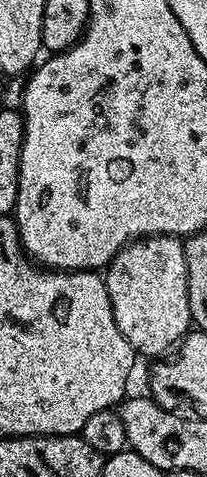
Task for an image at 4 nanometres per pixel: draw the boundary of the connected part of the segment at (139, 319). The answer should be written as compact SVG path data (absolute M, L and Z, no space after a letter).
M144 236L130 241L114 255L112 262L106 265L104 279L112 314L116 318L116 326L120 334L124 334L126 341L134 348L135 353L142 355L143 352L146 356L158 356L154 358L165 357L181 341L182 337L191 331L186 249L179 237Z

